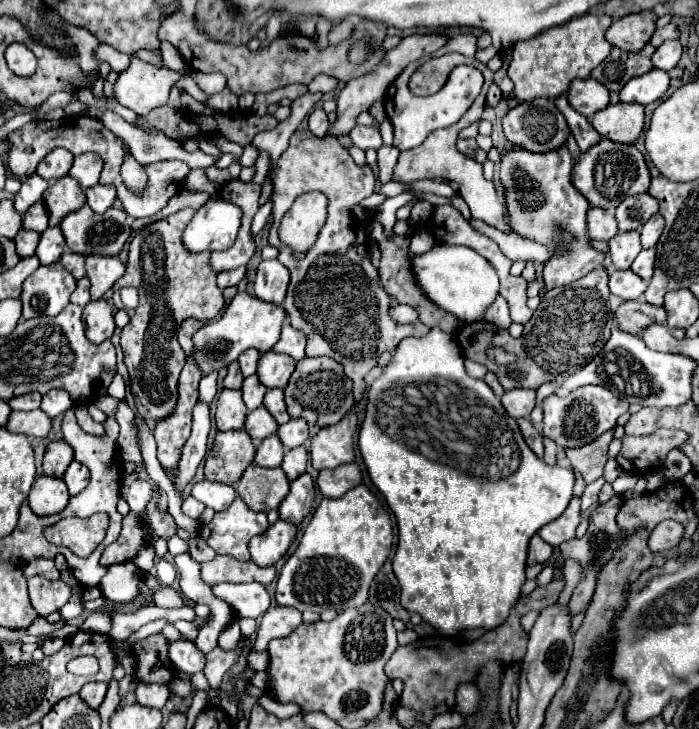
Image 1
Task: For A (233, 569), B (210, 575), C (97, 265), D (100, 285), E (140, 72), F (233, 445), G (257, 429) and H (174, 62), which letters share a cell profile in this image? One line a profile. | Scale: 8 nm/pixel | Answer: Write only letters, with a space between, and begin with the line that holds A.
A B
C D
E
F
G
H

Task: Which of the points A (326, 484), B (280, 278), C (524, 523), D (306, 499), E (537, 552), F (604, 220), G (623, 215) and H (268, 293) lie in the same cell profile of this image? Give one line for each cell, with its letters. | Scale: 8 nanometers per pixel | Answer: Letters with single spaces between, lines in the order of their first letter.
A
B H
C
D
E
F
G

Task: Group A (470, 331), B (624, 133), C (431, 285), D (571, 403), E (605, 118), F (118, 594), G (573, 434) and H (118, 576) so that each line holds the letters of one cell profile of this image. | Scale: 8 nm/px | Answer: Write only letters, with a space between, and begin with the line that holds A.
A
B E
C
D G
F H

